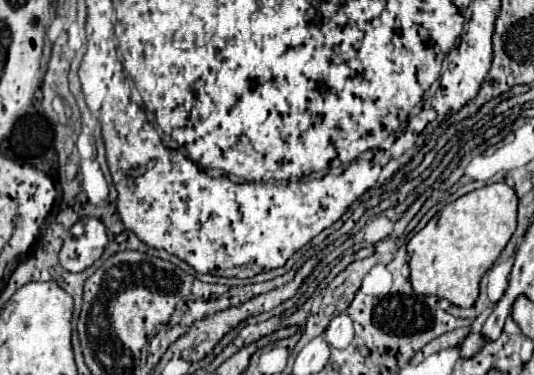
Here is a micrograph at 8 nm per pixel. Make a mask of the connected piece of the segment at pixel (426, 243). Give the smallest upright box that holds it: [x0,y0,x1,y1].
[409,183,517,307]

